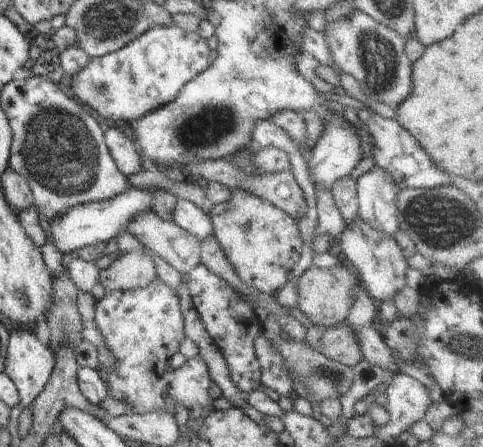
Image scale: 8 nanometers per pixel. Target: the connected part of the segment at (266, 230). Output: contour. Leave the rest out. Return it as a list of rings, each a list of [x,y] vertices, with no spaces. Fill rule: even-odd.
[[[233,190],[226,203],[209,205],[208,215],[222,253],[243,284],[269,295],[275,295],[286,285],[288,274],[300,259],[304,246],[292,217],[243,190]]]

